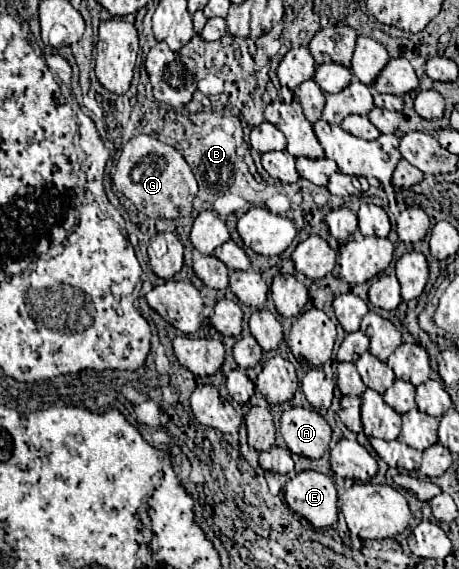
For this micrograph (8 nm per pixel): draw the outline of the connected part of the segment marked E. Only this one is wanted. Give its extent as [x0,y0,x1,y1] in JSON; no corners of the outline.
[285,472,337,528]

